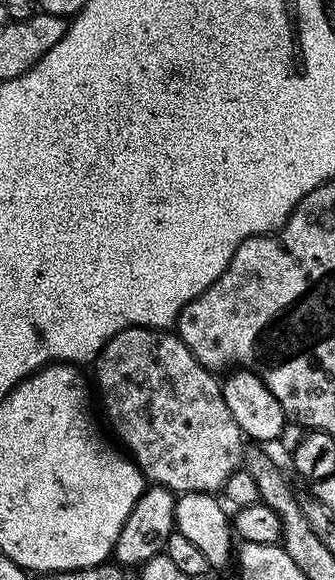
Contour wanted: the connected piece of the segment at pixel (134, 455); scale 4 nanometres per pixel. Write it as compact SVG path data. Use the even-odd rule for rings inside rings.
M160 328L123 330L101 347L95 367L105 416L117 431L118 438L129 447L128 455L145 475L146 481L169 488L174 494L217 494L224 489L227 478L242 467L247 444L235 418L231 418L231 410L227 410L227 402L223 402L222 381L208 372L172 331Z

